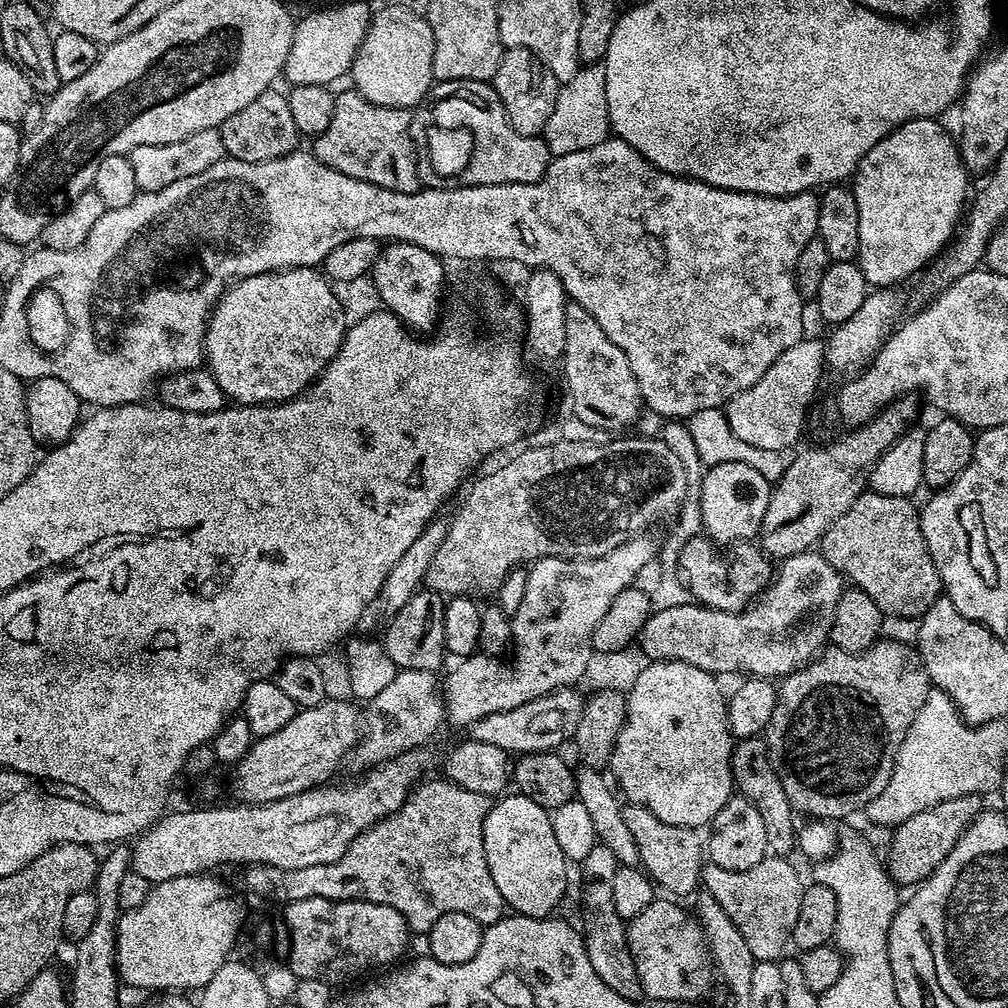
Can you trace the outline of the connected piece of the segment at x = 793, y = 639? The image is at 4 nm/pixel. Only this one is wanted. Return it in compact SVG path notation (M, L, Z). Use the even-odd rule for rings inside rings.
M809 550L798 553L785 559L783 563L775 569L772 577L772 583L752 601L748 607L740 612L727 612L726 610L718 610L717 608L707 608L705 604L699 602L689 602L687 604L669 604L660 606L649 616L648 621L644 623L644 628L638 637L638 648L648 655L649 661L654 660L681 660L690 666L698 666L698 670L706 670L713 674L721 674L720 672L744 672L748 676L763 676L765 678L783 678L788 676L797 668L803 668L809 660L813 659L829 643L832 635L832 623L834 622L834 610L838 606L838 598L844 593L846 581L840 575L838 570L834 570L834 566L830 566L830 562L826 562L826 558L821 556L819 551Z

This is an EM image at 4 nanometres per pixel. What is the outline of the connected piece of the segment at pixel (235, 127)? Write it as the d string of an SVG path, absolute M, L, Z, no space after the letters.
M275 87L266 89L262 94L258 94L258 98L254 98L254 102L242 106L242 110L230 114L230 118L220 124L225 157L257 164L277 160L297 151L299 144L296 143L301 143L302 137L298 126L294 126L290 102L283 91L276 91Z

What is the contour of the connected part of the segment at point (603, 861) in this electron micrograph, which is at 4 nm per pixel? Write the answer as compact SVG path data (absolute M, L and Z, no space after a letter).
M596 843L581 863L582 874L588 884L582 892L582 926L590 966L600 978L606 980L610 990L628 1001L641 1001L645 995L641 989L637 966L630 954L627 925L615 909L612 880L618 865L613 851L605 844Z

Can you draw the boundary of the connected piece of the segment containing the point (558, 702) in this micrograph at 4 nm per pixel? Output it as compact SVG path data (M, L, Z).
M575 687L560 688L542 698L522 702L522 706L514 706L514 710L486 714L486 718L478 718L474 726L474 739L478 742L490 742L490 746L498 746L509 754L551 752L559 749L559 744L567 736L568 739L575 737L578 718L582 718L585 697L579 696L576 691Z

